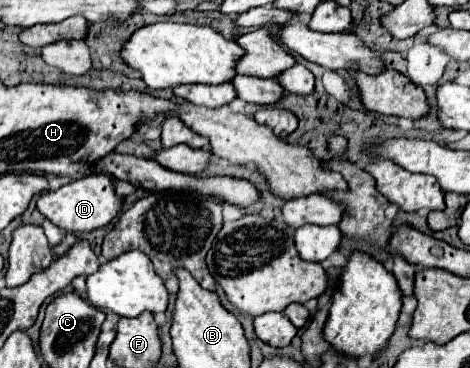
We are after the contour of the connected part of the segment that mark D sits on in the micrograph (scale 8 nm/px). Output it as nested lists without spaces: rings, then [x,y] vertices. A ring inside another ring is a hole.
[[[103,172],[87,174],[67,186],[61,186],[53,192],[43,192],[37,200],[37,210],[51,220],[55,226],[75,234],[75,232],[91,232],[103,226],[109,226],[113,220],[119,218],[123,206],[123,196],[117,196],[115,182],[111,176]]]

